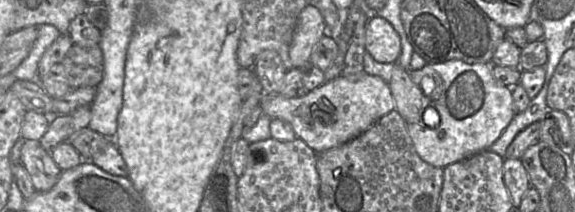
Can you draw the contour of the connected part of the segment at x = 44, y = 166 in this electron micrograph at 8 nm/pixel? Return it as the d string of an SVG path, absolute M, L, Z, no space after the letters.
M25 141L21 150L21 163L28 172L34 188L39 192L49 191L62 172L54 162L51 152L45 150L39 141Z

